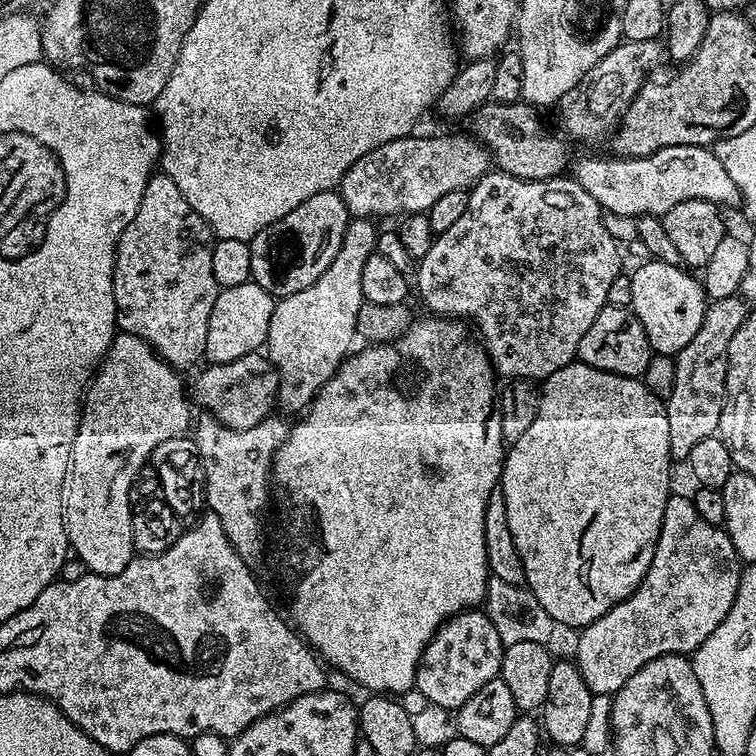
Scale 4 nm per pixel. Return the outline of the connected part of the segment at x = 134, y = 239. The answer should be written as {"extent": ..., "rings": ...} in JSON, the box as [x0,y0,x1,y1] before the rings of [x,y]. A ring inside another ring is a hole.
{"extent":[112,170,221,370],"rings":[[[160,170],[146,182],[138,214],[116,247],[112,275],[116,327],[145,340],[177,370],[195,369],[204,360],[206,326],[221,289],[210,262],[213,243],[211,226],[182,198],[174,178]]]}

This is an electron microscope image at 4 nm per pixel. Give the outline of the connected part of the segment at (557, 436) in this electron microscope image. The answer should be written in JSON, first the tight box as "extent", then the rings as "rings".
{"extent":[498,362,674,630],"rings":[[[573,362],[562,366],[554,374],[543,381],[542,391],[538,396],[536,417],[522,438],[511,441],[504,458],[504,469],[500,475],[498,490],[504,495],[506,502],[506,522],[510,522],[510,534],[514,534],[514,546],[518,546],[518,558],[522,558],[524,567],[524,584],[542,602],[546,614],[557,624],[565,624],[568,628],[579,630],[593,624],[602,614],[606,614],[623,600],[628,600],[634,590],[646,578],[646,570],[650,570],[650,562],[654,558],[654,550],[658,546],[658,534],[662,530],[662,514],[666,510],[666,502],[670,495],[668,489],[668,467],[674,461],[670,454],[670,422],[665,401],[659,400],[645,386],[643,379],[631,376],[610,374],[606,370],[598,370],[589,364]]]}

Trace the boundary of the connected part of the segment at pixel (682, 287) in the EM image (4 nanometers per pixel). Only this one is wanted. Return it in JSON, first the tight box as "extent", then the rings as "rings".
{"extent":[631,259,710,357],"rings":[[[645,259],[645,264],[637,272],[631,273],[633,314],[642,322],[642,330],[646,330],[646,338],[650,342],[653,353],[658,356],[675,357],[698,334],[698,326],[702,326],[702,318],[710,303],[704,295],[704,286],[696,280],[691,271],[680,264],[668,264],[664,260]]]}

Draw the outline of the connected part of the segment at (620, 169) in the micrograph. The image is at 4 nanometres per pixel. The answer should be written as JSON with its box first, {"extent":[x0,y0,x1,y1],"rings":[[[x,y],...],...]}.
{"extent":[574,146,740,217],"rings":[[[666,146],[649,156],[592,156],[576,164],[574,179],[590,198],[600,203],[605,213],[616,216],[664,217],[678,202],[705,200],[711,204],[727,206],[740,204],[740,191],[734,186],[726,166],[718,162],[711,147]]]}

